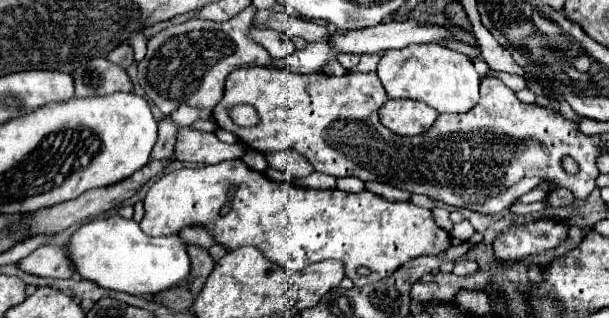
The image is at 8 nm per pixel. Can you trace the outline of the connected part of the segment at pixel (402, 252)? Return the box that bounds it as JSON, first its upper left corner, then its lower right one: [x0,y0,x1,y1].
[140,159,450,287]

